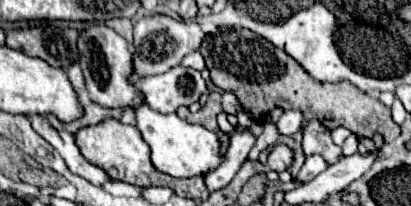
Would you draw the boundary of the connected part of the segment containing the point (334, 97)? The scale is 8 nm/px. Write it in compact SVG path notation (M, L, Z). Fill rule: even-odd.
M241 26L219 28L217 34L203 38L199 50L211 72L211 80L221 90L233 92L241 106L255 118L263 120L267 112L279 104L285 110L301 110L305 120L319 120L325 128L333 130L337 126L349 128L359 136L373 136L375 132L387 132L387 120L391 124L391 108L379 100L367 96L347 80L339 82L319 82L311 78L291 56L275 48L269 40L257 36L255 32Z

